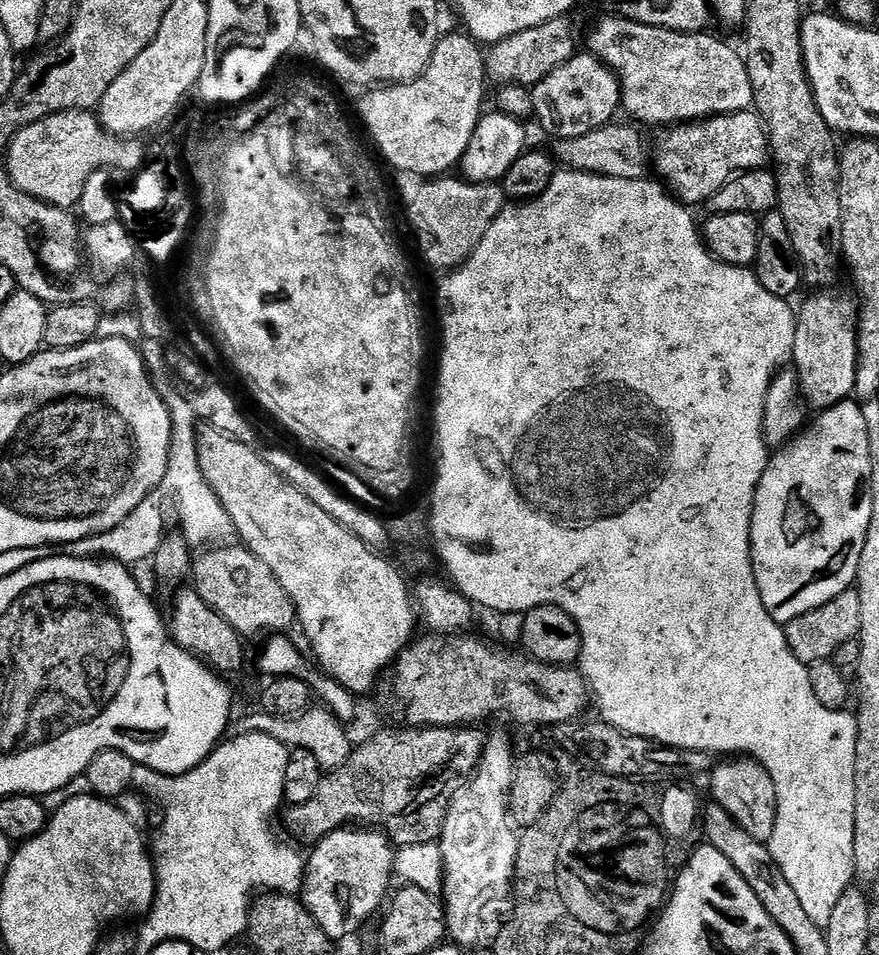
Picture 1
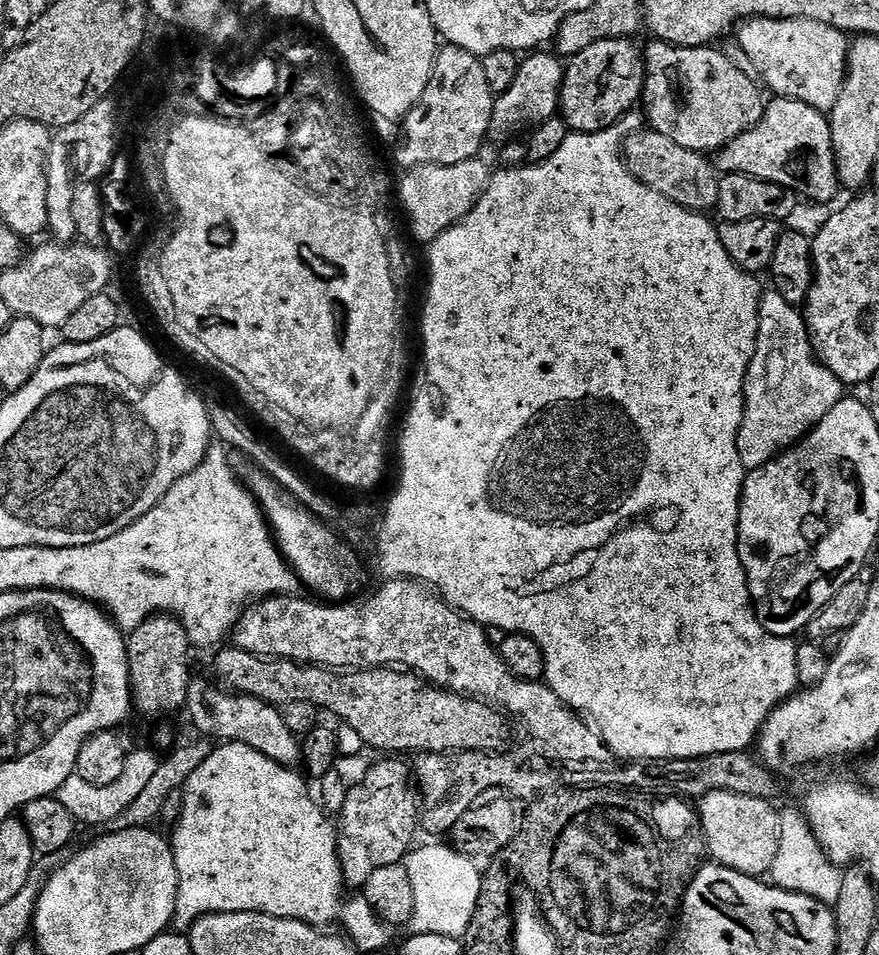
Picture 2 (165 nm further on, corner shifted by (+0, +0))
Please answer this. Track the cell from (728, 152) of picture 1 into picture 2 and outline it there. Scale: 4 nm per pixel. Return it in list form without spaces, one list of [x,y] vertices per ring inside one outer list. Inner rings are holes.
[[[776,96],[767,101],[758,126],[738,134],[734,142],[715,153],[715,167],[724,174],[741,172],[750,178],[774,182],[789,188],[797,197],[828,204],[841,191],[828,121],[825,113],[806,106],[806,102]]]

